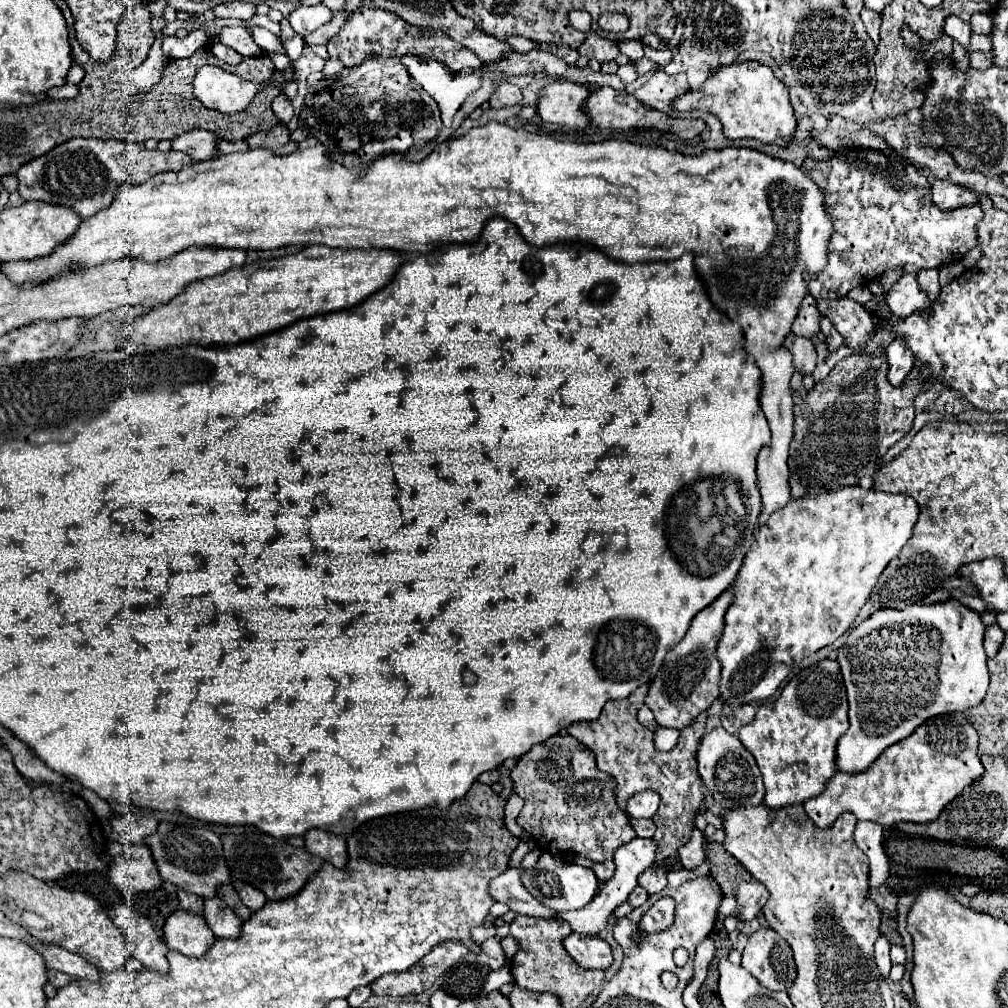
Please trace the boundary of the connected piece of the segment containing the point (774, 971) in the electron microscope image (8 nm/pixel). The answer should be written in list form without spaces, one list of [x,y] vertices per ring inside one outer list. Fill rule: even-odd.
[[[760,927],[750,935],[742,953],[742,967],[774,991],[786,991],[796,975],[790,945],[772,927]]]

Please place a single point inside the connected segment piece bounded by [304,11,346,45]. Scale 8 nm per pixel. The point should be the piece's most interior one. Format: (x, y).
(320, 37)

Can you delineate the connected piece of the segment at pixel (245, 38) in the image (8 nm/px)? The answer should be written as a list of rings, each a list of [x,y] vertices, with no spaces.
[[[226,27],[222,29],[220,39],[224,45],[232,47],[242,57],[258,57],[262,53],[262,49],[252,41],[252,35],[244,27],[234,27],[234,29]]]

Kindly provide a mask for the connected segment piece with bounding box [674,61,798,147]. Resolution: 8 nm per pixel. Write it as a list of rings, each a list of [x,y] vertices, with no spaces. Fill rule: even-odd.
[[[756,61],[734,63],[716,69],[716,73],[700,87],[674,101],[682,111],[708,111],[722,121],[722,133],[726,139],[756,139],[762,143],[774,143],[788,147],[796,131],[794,109],[788,99],[788,89],[778,81],[768,65]]]

